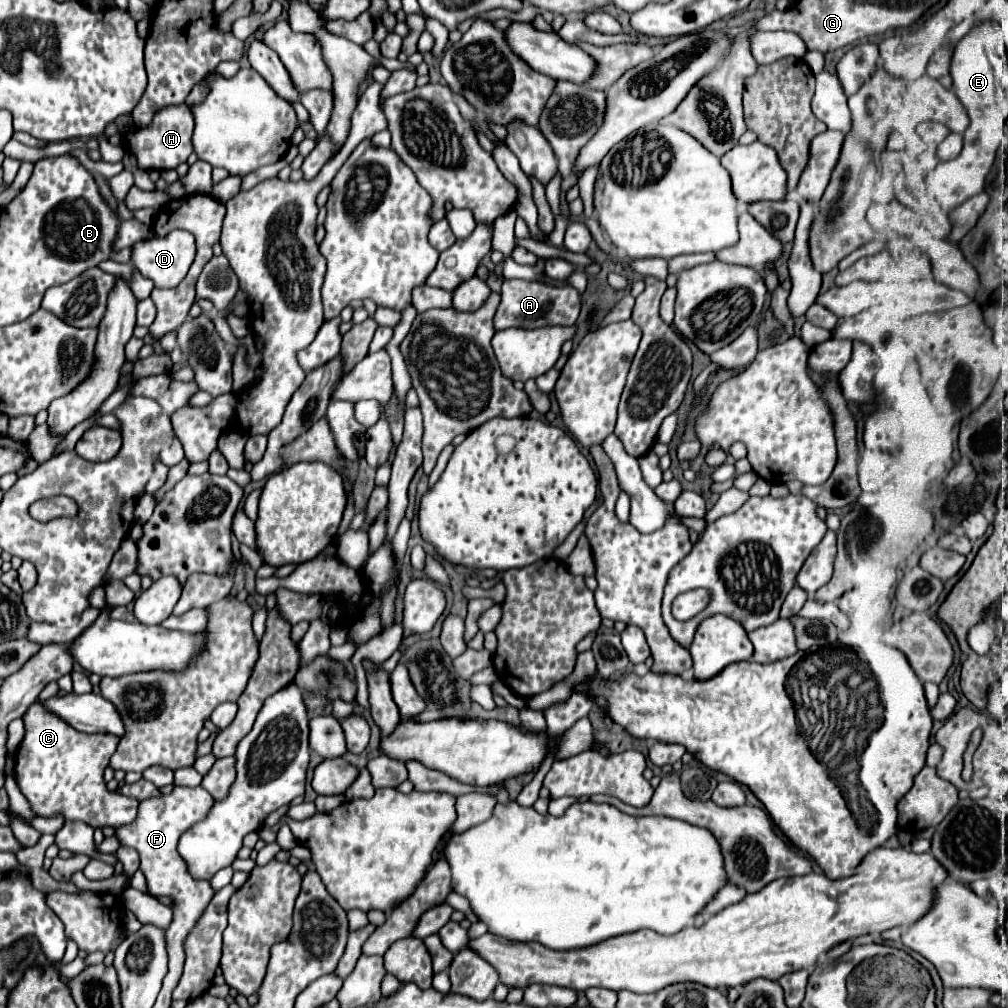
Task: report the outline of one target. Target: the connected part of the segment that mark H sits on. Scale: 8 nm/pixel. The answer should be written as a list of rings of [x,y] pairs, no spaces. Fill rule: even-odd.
[[[176,105],[166,107],[164,111],[158,111],[152,125],[134,133],[128,133],[124,137],[124,147],[130,147],[136,157],[138,165],[142,169],[176,169],[178,163],[186,161],[192,153],[192,129],[194,129],[194,117],[190,115],[190,107]]]

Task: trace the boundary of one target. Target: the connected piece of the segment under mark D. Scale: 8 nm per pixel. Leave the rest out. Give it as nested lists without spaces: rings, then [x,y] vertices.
[[[170,231],[166,237],[152,237],[132,245],[132,265],[148,279],[154,281],[156,287],[178,287],[178,283],[186,277],[186,271],[194,263],[194,235],[190,231]]]

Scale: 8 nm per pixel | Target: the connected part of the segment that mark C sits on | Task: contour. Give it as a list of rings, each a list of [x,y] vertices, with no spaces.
[[[38,701],[24,713],[26,735],[16,751],[16,783],[38,817],[64,815],[64,821],[84,821],[94,829],[122,827],[136,819],[138,801],[134,797],[110,791],[104,781],[104,769],[116,751],[116,735],[88,735],[66,725]]]

